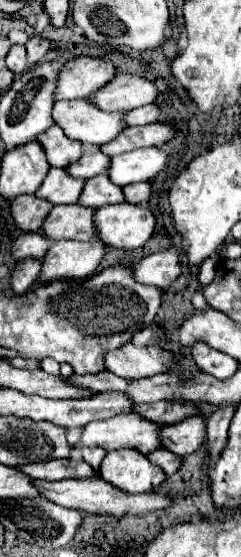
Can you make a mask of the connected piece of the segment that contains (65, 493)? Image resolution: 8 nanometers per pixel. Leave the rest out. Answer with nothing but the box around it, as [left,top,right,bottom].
[34,477,170,517]

